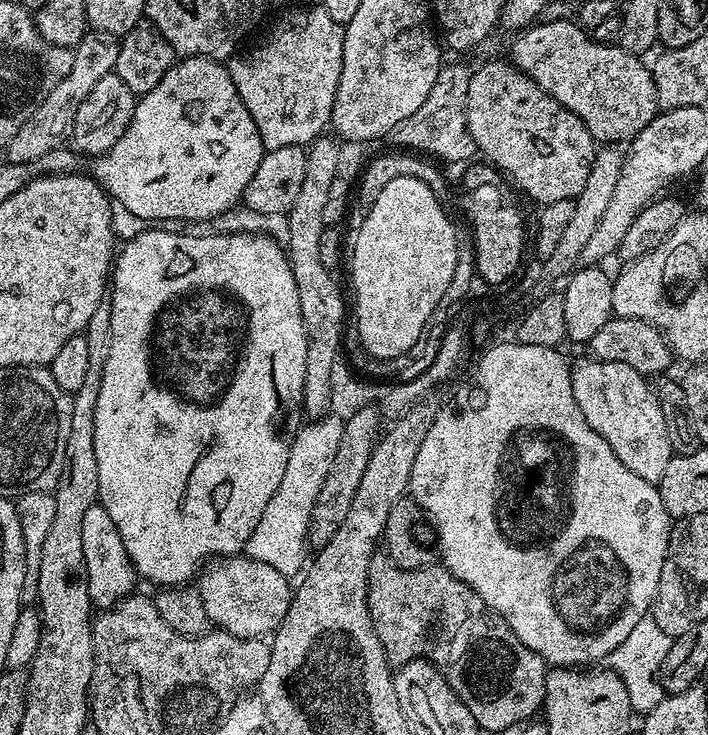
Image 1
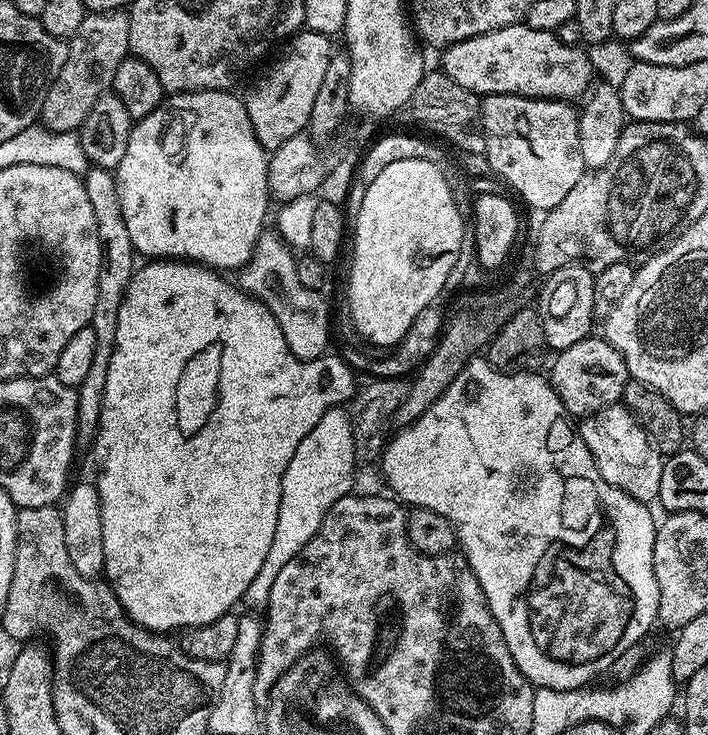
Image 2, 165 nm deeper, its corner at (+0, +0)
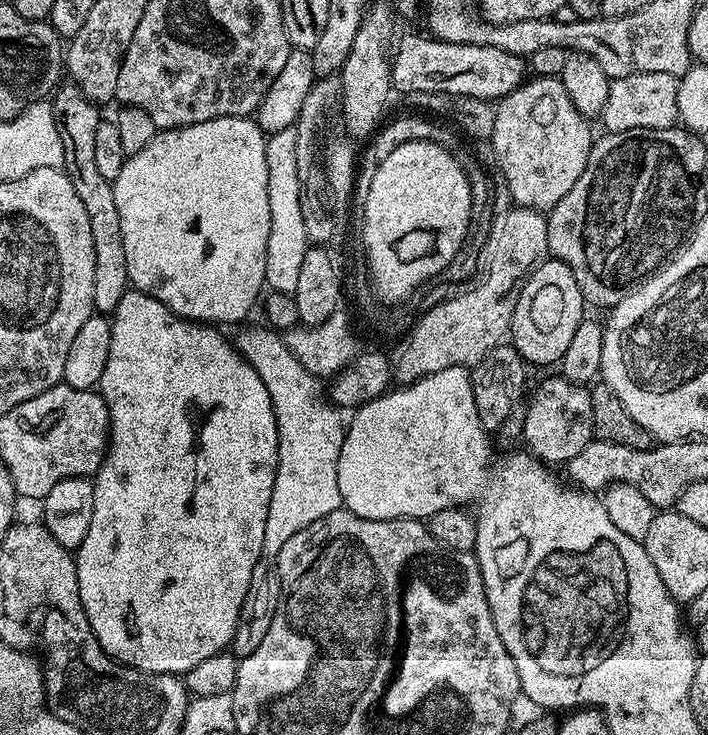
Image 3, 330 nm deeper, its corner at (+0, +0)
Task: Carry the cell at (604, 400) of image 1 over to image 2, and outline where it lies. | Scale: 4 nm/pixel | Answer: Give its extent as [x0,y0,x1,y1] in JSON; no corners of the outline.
[578,406,665,505]

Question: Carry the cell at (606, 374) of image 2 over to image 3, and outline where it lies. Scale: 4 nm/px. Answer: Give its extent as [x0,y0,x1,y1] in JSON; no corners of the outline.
[524,374,594,466]

